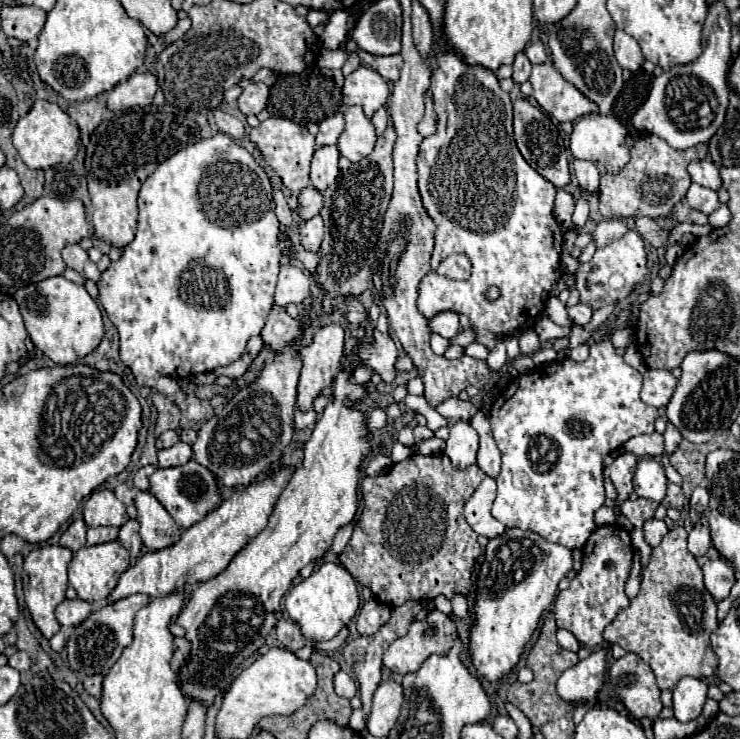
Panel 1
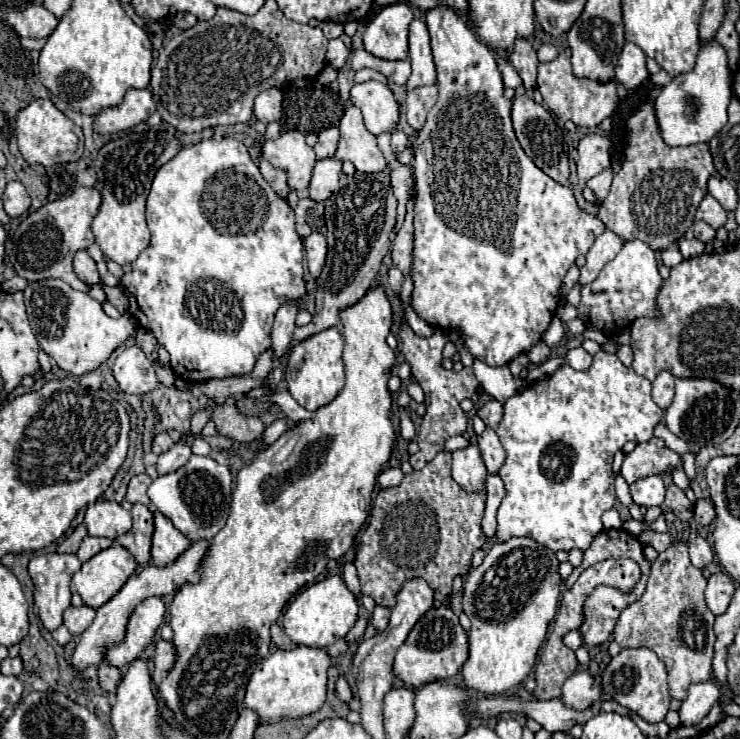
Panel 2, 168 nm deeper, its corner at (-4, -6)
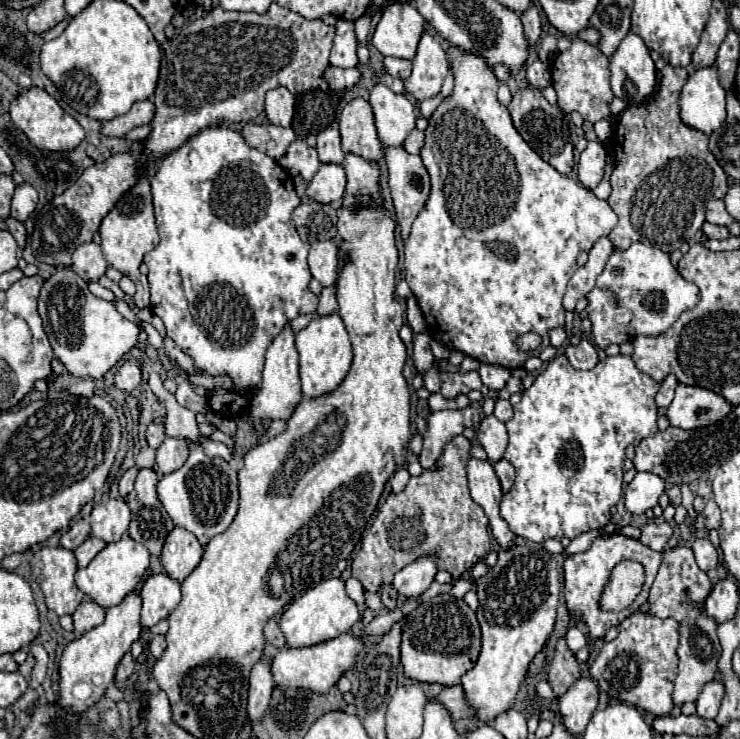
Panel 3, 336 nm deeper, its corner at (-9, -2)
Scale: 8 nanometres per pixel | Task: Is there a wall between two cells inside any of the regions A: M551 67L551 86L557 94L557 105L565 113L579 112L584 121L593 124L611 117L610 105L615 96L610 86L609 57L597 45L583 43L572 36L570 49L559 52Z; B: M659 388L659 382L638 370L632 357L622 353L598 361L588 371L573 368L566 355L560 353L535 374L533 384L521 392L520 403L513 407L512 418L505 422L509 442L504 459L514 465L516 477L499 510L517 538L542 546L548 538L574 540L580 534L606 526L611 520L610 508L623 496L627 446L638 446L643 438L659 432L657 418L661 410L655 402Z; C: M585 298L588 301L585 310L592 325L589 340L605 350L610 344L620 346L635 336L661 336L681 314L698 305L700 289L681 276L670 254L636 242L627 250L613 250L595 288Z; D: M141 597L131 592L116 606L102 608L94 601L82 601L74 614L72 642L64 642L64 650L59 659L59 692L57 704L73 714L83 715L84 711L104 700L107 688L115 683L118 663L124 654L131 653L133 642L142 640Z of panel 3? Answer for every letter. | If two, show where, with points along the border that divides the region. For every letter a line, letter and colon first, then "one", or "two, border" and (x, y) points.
A: one
B: one
C: one
D: two, border (107, 609), (103, 620), (98, 625), (94, 625), (76, 637)

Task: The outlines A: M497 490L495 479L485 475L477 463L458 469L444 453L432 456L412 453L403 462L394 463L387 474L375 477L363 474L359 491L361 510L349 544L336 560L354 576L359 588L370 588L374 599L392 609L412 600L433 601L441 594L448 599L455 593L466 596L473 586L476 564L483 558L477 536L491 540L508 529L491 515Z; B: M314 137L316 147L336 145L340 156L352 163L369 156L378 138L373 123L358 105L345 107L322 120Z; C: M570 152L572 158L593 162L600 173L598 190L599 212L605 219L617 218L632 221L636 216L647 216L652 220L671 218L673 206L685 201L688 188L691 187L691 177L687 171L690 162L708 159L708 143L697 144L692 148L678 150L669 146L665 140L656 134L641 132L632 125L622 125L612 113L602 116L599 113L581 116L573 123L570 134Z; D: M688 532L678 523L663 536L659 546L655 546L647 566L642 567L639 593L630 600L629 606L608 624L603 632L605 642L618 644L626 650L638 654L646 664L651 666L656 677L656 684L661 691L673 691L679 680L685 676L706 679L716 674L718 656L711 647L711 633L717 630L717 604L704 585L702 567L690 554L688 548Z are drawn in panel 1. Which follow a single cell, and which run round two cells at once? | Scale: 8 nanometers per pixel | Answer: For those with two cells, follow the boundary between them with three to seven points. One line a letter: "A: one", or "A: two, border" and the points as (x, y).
A: two, border (486, 475), (464, 503), (463, 507), (465, 521), (478, 534)
B: two, border (342, 110), (343, 129), (335, 142), (336, 144)
C: two, border (641, 132), (634, 140), (624, 166), (616, 172), (607, 172), (600, 175)
D: one

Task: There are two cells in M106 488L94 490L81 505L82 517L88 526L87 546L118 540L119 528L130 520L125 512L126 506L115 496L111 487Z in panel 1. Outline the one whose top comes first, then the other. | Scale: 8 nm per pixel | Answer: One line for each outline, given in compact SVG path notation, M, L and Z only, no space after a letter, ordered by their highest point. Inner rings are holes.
M111 487L98 488L84 499L82 517L88 527L114 526L120 528L130 517L127 516L126 506L115 496Z
M114 526L88 527L86 533L86 545L94 546L105 542L118 540L119 528Z

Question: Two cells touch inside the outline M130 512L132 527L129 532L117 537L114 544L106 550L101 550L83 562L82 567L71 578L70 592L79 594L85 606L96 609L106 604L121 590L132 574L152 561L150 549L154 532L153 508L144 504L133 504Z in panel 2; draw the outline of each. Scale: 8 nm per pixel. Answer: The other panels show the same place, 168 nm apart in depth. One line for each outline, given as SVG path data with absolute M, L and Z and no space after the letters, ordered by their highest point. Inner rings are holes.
M133 504L130 512L132 527L129 532L117 537L115 542L126 548L134 556L139 568L142 568L152 561L150 549L154 532L153 508L144 504Z
M114 542L106 550L101 550L82 563L82 567L71 578L70 592L79 594L85 606L96 609L111 600L121 590L127 579L137 571L139 571L139 565L134 560L134 556L121 544Z

